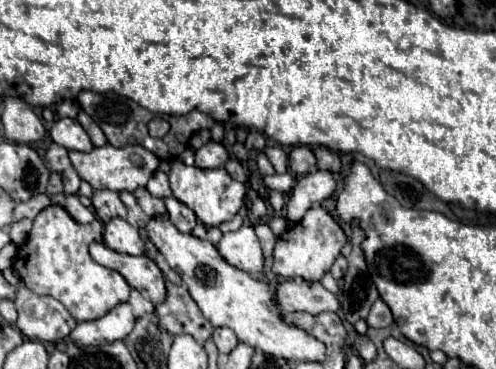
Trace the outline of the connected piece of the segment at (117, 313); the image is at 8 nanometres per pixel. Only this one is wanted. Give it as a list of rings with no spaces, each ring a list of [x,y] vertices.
[[[118,303],[114,309],[110,309],[104,317],[96,321],[78,323],[76,329],[70,333],[70,339],[78,347],[86,345],[102,345],[116,339],[124,339],[134,329],[136,317],[132,313],[130,303]]]

